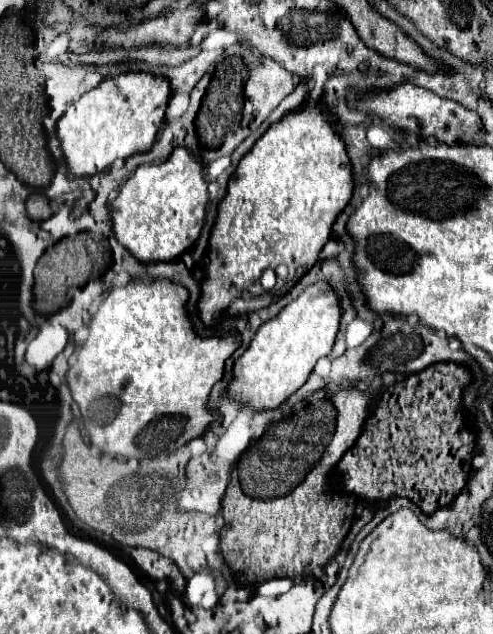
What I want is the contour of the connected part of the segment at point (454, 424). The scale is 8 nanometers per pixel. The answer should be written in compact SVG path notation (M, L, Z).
M435 363L387 387L387 391L383 391L373 403L373 417L367 419L363 433L337 463L337 473L345 483L345 491L365 499L367 503L379 503L385 499L389 501L391 497L407 497L417 507L425 505L427 515L451 505L467 483L471 471L471 453L475 447L475 433L463 425L461 417L461 389L469 381L471 377L461 365Z

